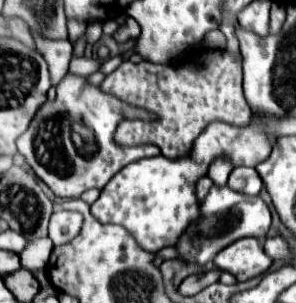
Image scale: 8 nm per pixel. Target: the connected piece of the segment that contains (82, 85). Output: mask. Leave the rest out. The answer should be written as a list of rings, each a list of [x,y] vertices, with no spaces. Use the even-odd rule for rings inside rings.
[[[67,73],[57,85],[55,101],[45,101],[27,131],[17,139],[17,149],[57,197],[75,199],[87,189],[103,189],[125,165],[159,155],[155,145],[117,145],[113,137],[123,119],[147,119],[147,111],[135,109],[89,85],[87,79]]]

